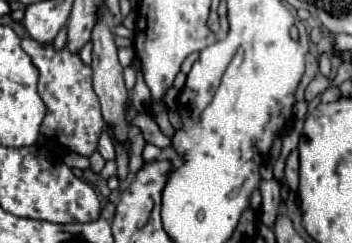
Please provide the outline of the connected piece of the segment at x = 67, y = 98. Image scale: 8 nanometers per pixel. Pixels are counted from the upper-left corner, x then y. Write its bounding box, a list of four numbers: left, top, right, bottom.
[21,38,105,156]

